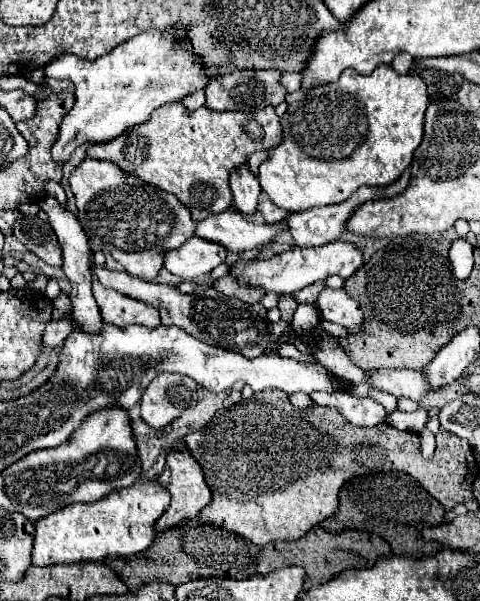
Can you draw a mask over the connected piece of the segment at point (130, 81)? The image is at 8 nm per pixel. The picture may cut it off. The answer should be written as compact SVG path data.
M147 30L139 36L115 46L95 62L83 62L71 54L55 58L47 68L45 76L67 78L75 84L75 106L63 118L59 138L53 146L53 158L67 162L71 152L83 142L107 142L117 138L127 128L149 120L151 112L167 102L179 102L195 90L207 86L207 76L199 60L191 50L189 42L175 42L169 34Z

